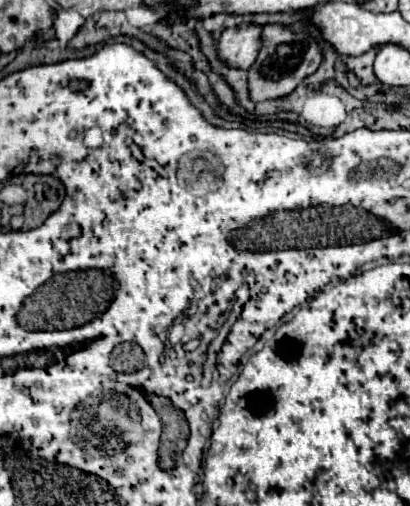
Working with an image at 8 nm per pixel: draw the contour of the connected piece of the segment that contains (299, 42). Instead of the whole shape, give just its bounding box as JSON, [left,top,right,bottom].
[248,24,322,102]

